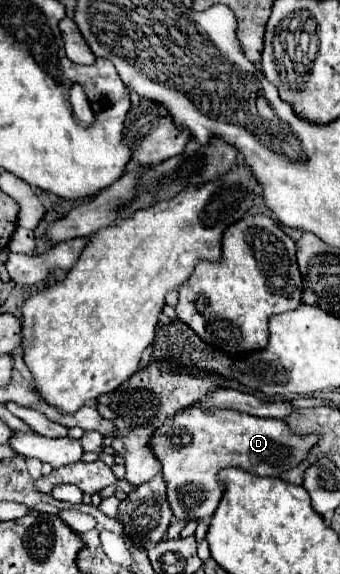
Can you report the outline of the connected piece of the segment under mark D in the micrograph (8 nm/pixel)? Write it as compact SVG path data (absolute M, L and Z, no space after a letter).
M191 407L181 411L175 417L169 417L165 421L165 425L161 427L161 431L155 431L153 439L151 439L151 447L157 455L157 459L163 463L163 477L167 479L167 499L171 503L173 509L173 517L175 519L209 519L223 493L225 487L223 483L217 479L217 473L225 467L245 467L251 473L257 475L267 475L267 477L279 477L281 473L297 467L311 451L313 445L317 445L319 435L311 433L311 435L295 435L289 425L285 421L279 419L261 419L261 417L251 417L247 413L237 413L233 409L199 409L199 407Z

